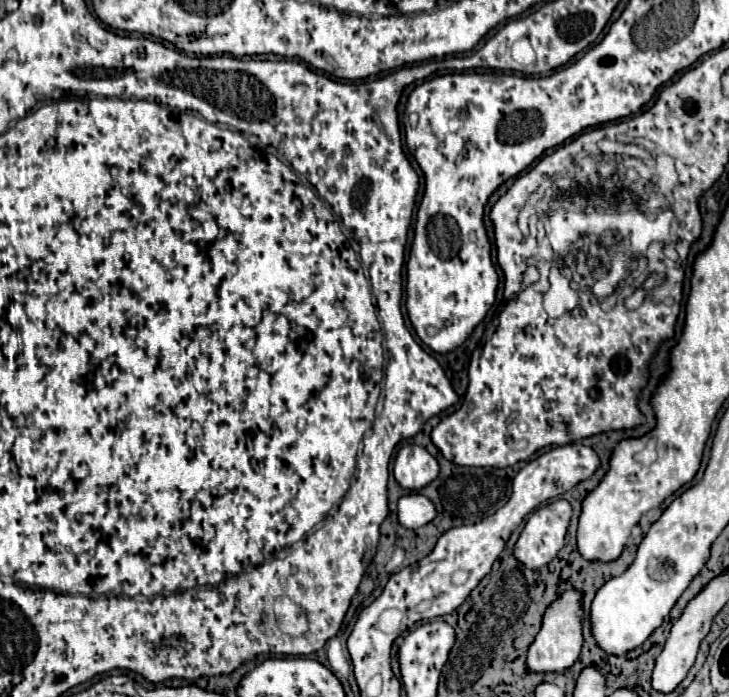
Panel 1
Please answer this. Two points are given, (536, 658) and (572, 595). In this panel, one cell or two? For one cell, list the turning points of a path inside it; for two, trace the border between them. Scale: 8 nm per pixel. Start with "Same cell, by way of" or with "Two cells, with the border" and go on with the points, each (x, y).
Same cell, by way of (533, 654)

